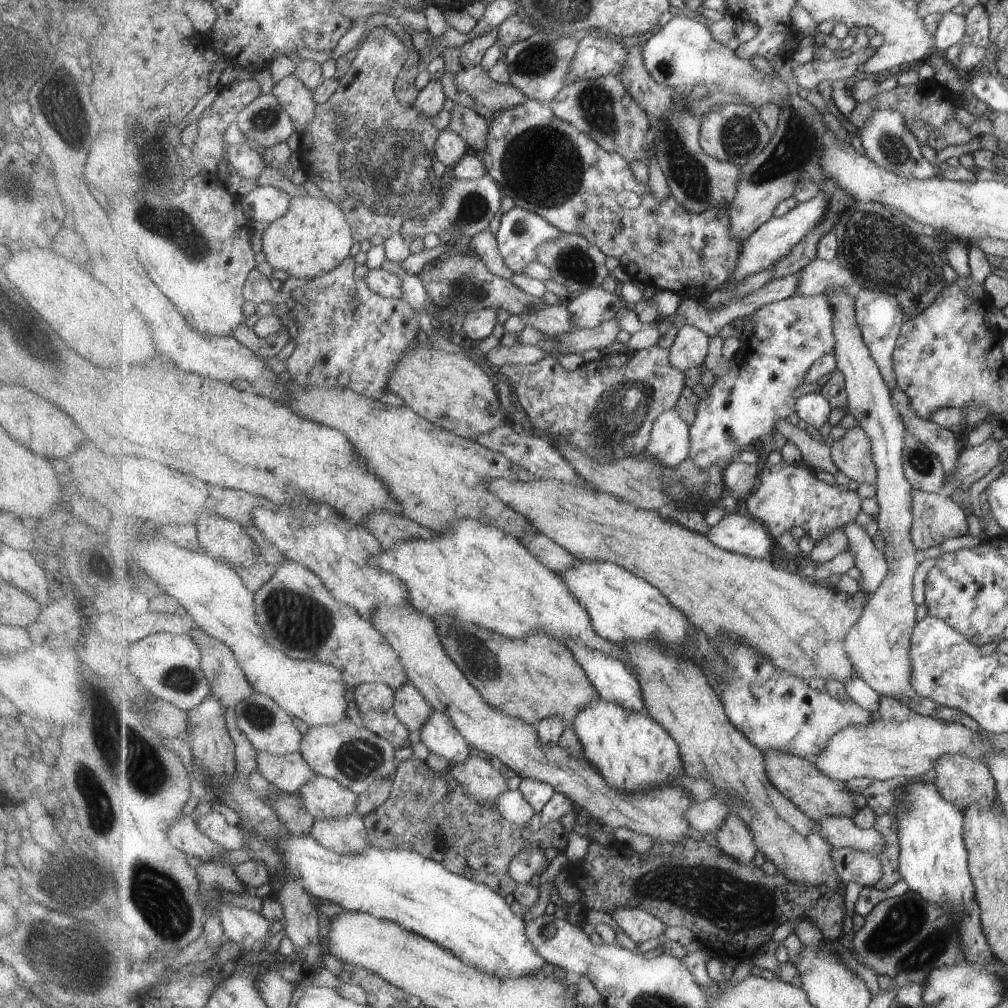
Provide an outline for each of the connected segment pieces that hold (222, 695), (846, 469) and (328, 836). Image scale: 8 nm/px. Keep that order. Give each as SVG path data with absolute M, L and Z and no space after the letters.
M203 629L191 632L191 637L202 649L202 669L212 695L219 698L225 708L235 709L240 702L256 693L226 642L209 636Z
M861 427L847 429L842 437L830 445L832 459L847 478L858 484L877 486L879 466L874 460L871 438Z
M358 813L333 820L316 820L311 835L319 844L345 856L361 854L372 845L364 817Z

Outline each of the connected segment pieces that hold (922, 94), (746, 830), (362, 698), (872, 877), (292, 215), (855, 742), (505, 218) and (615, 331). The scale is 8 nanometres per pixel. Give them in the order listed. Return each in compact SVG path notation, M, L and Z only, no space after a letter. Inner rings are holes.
M934 79L919 81L915 85L905 85L895 87L890 91L877 93L871 100L858 103L855 108L846 115L846 118L859 131L865 128L867 120L883 108L894 109L903 114L907 120L909 130L915 134L917 140L924 145L932 147L935 151L943 150L947 146L957 146L967 144L969 140L975 138L969 130L955 118L955 109L958 107L957 94L943 85L937 83Z
M730 814L716 838L720 849L734 858L740 866L753 864L758 848L753 831L739 816Z
M363 683L352 690L365 728L394 745L409 742L409 730L395 712L395 690L385 683Z
M834 848L835 866L845 883L857 882L873 888L883 880L882 860L867 852L855 852L851 848Z
M303 193L294 197L289 212L270 224L262 234L262 252L266 262L290 277L313 280L339 268L351 254L355 242L353 226L342 205L329 198L316 198Z
M882 696L880 709L874 713L873 721L867 726L853 724L847 726L842 731L837 732L832 737L831 742L819 752L819 756L814 758L814 763L819 766L821 772L833 780L845 781L848 783L854 778L869 777L876 781L886 781L889 779L917 778L923 774L934 773L937 763L945 755L962 754L971 757L971 760L983 760L986 762L987 756L993 756L995 744L991 742L991 735L987 736L986 731L975 732L973 728L967 728L963 724L953 724L934 716L922 716L914 712L900 700Z
M515 205L505 214L502 214L496 237L499 250L507 266L515 274L525 275L526 268L530 266L531 262L537 261L539 248L548 242L555 242L557 238L561 238L561 234L563 234L561 229L545 220L540 214Z
M617 317L609 322L604 322L594 329L577 329L573 332L565 332L555 336L561 346L558 350L565 354L577 354L596 348L598 351L607 348L615 340L618 340L619 332L622 331L621 324Z

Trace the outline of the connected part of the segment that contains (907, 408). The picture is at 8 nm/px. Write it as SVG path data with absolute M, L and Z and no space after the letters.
M901 387L895 388L892 392L895 408L901 414L908 434L917 436L923 444L927 444L943 462L947 474L957 472L957 462L959 462L960 443L957 443L958 432L950 428L939 426L933 421L919 418L913 408L911 400Z

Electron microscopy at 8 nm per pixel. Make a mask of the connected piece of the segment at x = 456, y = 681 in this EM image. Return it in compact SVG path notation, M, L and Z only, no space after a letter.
M411 604L397 608L385 606L375 612L372 623L399 654L399 660L403 660L410 681L425 696L433 710L447 714L463 738L478 753L508 766L523 779L551 784L557 793L563 793L586 808L607 829L614 830L624 826L647 834L654 841L669 844L677 844L687 838L687 831L691 828L687 810L691 810L691 806L695 804L695 796L691 796L687 788L671 785L651 788L649 792L639 794L615 790L591 761L585 757L577 758L576 754L569 752L561 744L543 744L536 726L515 716L507 716L506 712L487 704L479 689L470 683L463 674L463 669L450 657L443 646L442 637L439 636L439 624L430 616L425 616Z

